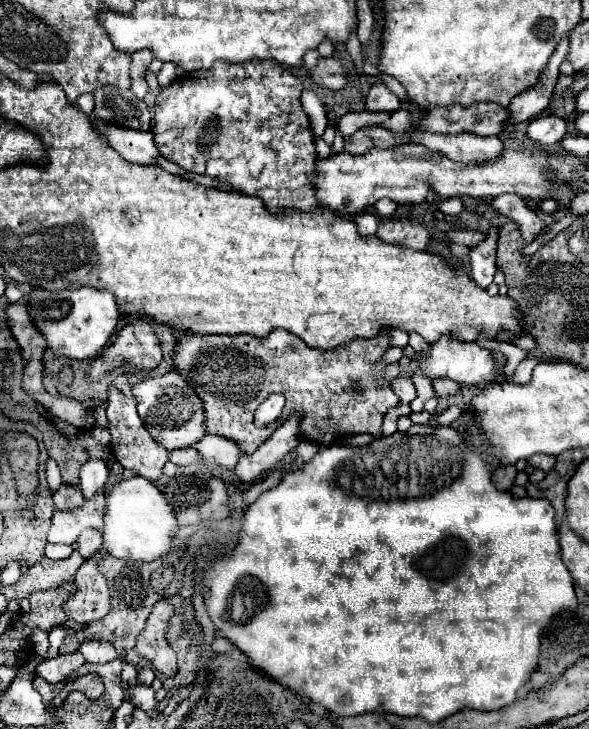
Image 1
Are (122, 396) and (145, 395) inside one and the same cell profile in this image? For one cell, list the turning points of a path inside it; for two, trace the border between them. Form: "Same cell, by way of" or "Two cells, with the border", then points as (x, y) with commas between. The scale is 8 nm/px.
Two cells, with the border (135, 382), (132, 394), (136, 399), (137, 411), (143, 425), (158, 444), (161, 444), (170, 451)

